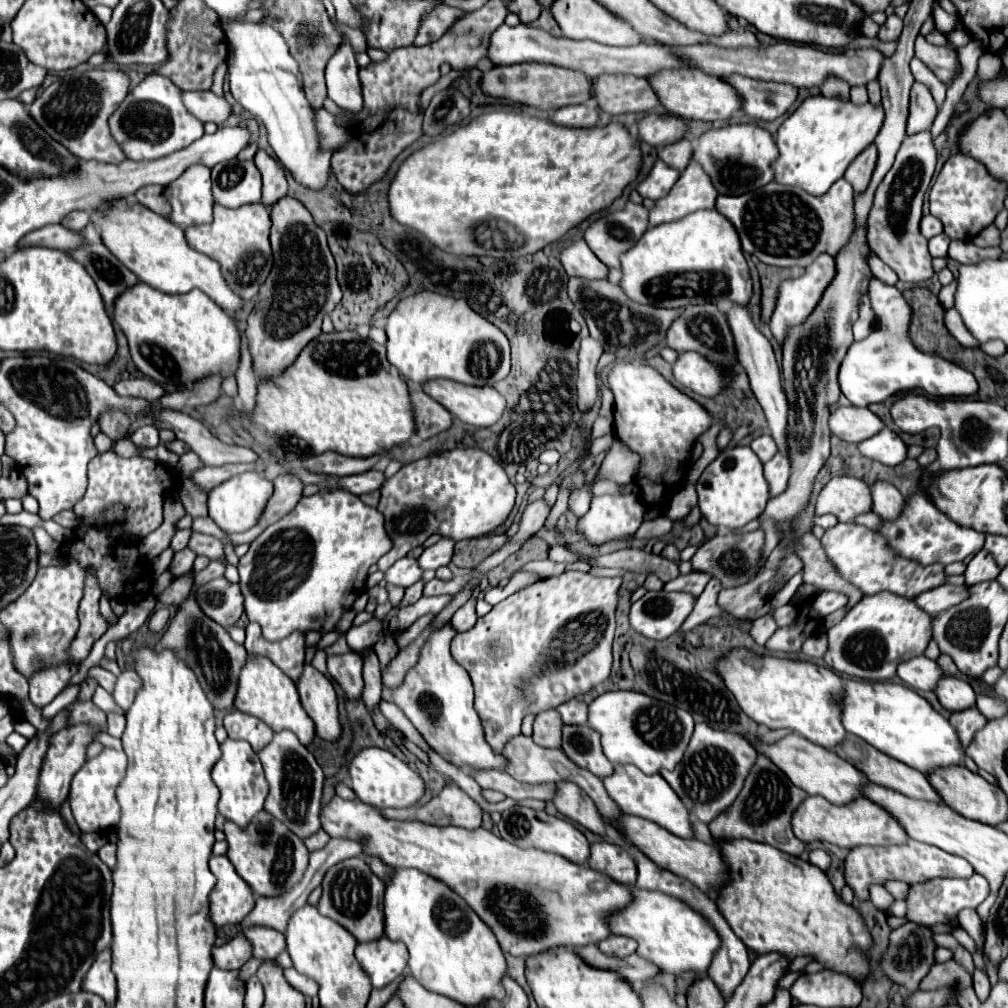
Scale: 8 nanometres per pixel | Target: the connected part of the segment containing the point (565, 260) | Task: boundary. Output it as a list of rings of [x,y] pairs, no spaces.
[[[577,240],[561,252],[561,264],[569,276],[587,280],[607,280],[609,268],[587,248],[585,240]]]

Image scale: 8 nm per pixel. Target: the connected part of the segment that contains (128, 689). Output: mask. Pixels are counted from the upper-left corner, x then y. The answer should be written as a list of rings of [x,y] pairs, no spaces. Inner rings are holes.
[[[133,670],[123,672],[123,674],[117,678],[117,684],[115,684],[115,692],[113,692],[115,702],[117,702],[123,710],[127,710],[127,708],[133,704],[135,696],[137,696],[137,690],[139,690],[141,686],[143,686],[143,682],[141,682],[141,678],[139,678],[137,672],[133,672]]]

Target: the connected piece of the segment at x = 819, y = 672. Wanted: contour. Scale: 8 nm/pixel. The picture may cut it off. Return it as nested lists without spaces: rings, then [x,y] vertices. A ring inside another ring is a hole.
[[[735,648],[717,658],[715,668],[741,710],[757,724],[769,728],[791,728],[803,738],[829,750],[845,738],[841,708],[835,696],[841,692],[843,682],[829,668],[791,658],[757,656],[747,648]]]

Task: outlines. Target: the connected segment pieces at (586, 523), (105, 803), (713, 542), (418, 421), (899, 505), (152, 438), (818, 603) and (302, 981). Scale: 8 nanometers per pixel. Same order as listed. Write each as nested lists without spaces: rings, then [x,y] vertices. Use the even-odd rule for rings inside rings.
[[[603,494],[593,498],[589,512],[579,520],[579,532],[583,532],[587,540],[593,544],[613,542],[621,536],[635,534],[637,528],[643,524],[645,514],[645,504],[639,500],[641,500],[639,496],[619,496],[619,494]]]
[[[105,748],[97,758],[87,760],[85,766],[75,774],[71,792],[69,792],[69,800],[71,800],[73,818],[79,830],[83,830],[83,834],[85,832],[105,832],[119,822],[119,804],[115,800],[115,790],[119,782],[125,778],[125,768],[127,768],[125,752]]]
[[[753,530],[753,532],[729,532],[729,534],[717,534],[715,538],[703,542],[693,556],[691,564],[699,572],[709,572],[713,578],[717,578],[723,588],[737,588],[747,582],[751,582],[761,568],[761,552],[765,546],[765,532]]]
[[[413,388],[409,392],[411,406],[413,406],[413,420],[415,420],[415,436],[421,440],[427,440],[443,430],[447,430],[453,422],[453,416],[437,404],[431,396],[427,396],[423,390]]]
[[[875,482],[871,486],[871,494],[873,494],[873,512],[879,514],[881,518],[897,520],[903,514],[905,498],[895,486],[887,482]]]
[[[141,426],[141,428],[137,428],[129,438],[141,450],[153,448],[153,446],[159,444],[159,432],[153,426]]]
[[[821,592],[817,596],[817,600],[815,600],[813,606],[815,606],[817,612],[821,612],[823,616],[827,616],[827,614],[843,608],[847,602],[849,602],[849,598],[843,592]]]
[[[287,968],[287,970],[283,970],[283,972],[285,972],[287,982],[289,982],[293,988],[297,988],[303,996],[309,996],[309,998],[317,996],[317,982],[315,982],[315,980],[309,980],[309,978],[297,974],[295,968]]]

